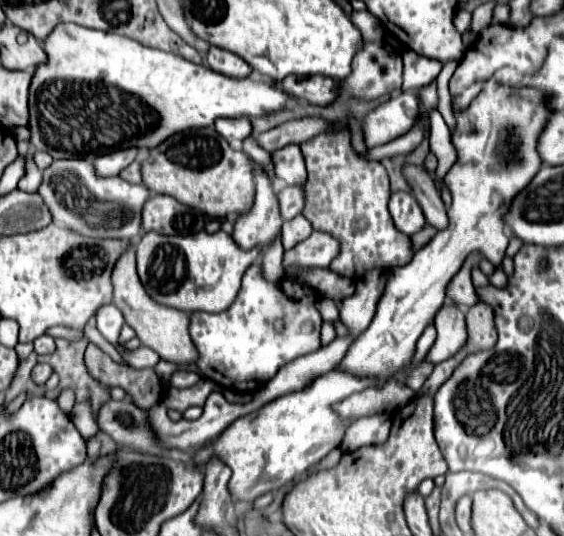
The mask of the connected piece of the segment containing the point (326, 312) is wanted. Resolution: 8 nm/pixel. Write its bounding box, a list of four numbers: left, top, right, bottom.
[318,298,338,322]

